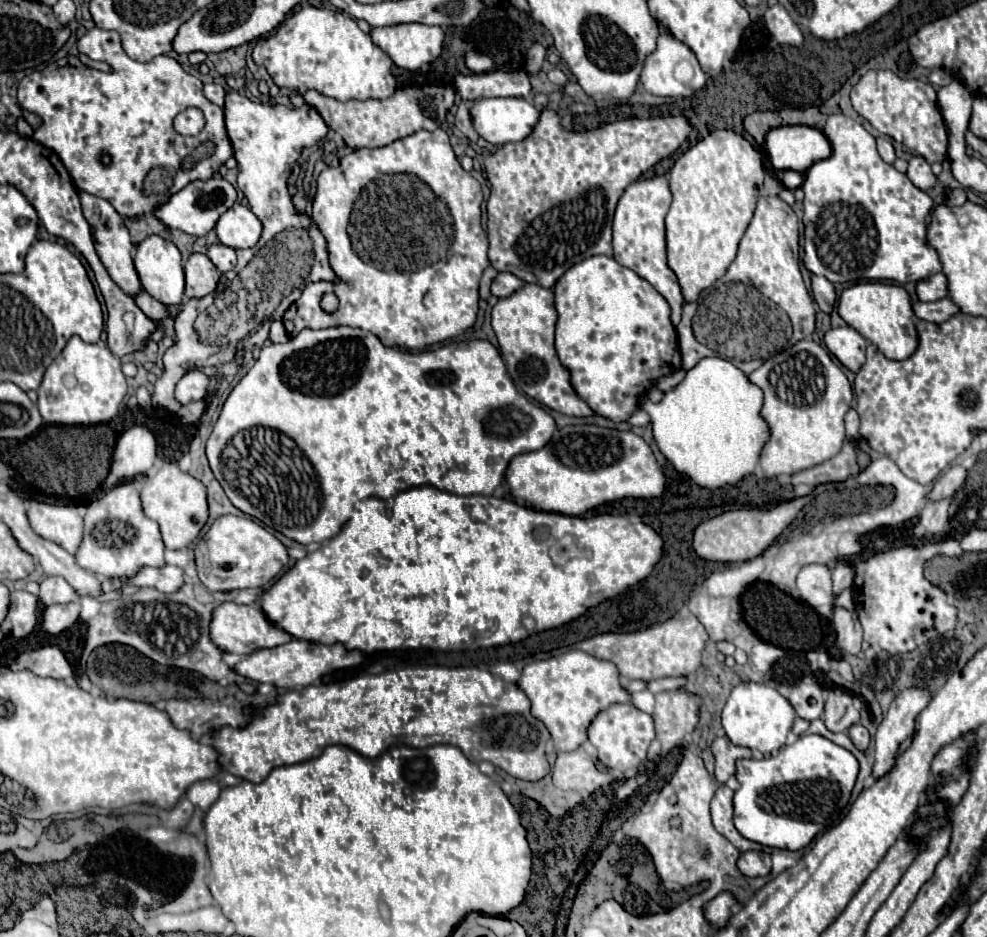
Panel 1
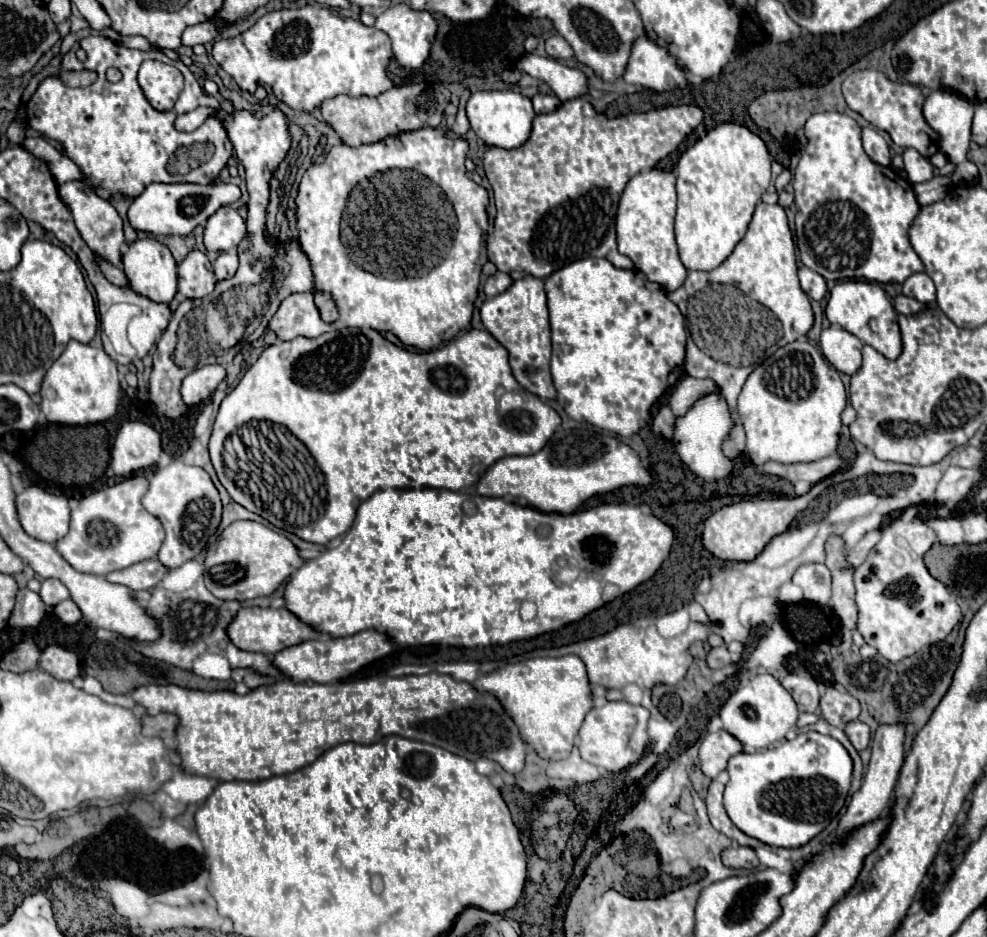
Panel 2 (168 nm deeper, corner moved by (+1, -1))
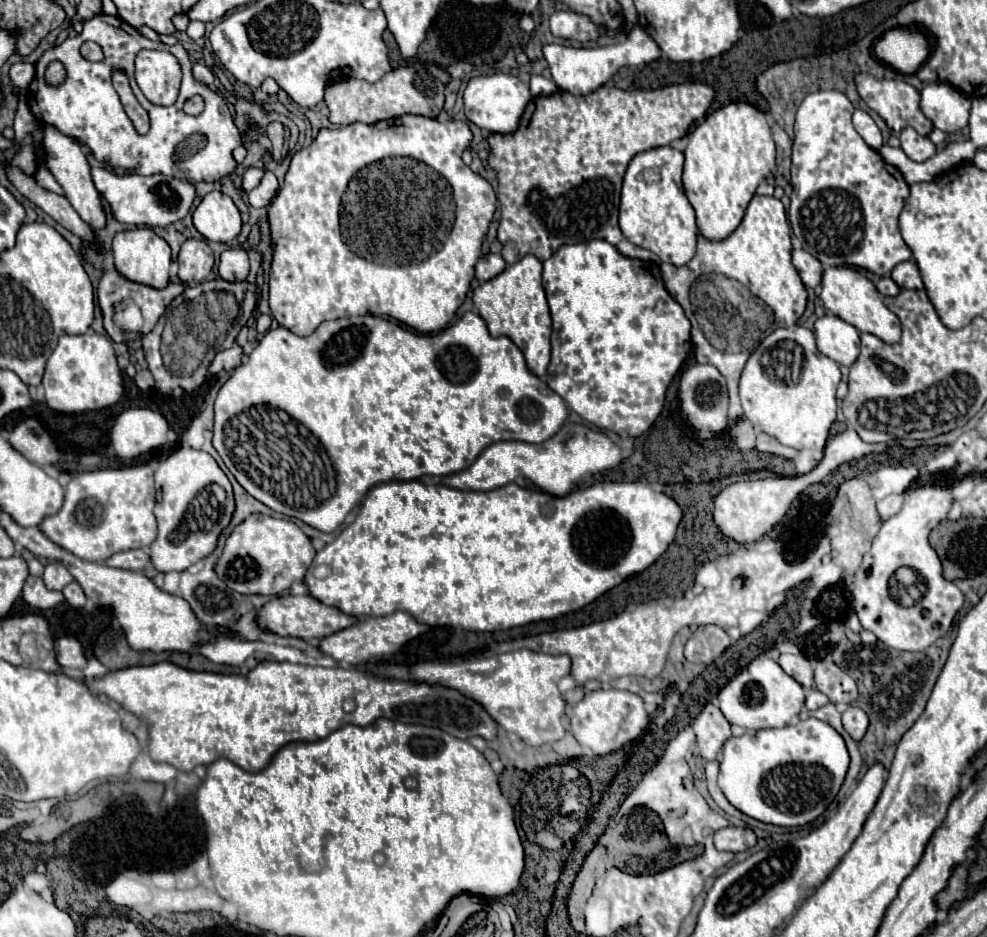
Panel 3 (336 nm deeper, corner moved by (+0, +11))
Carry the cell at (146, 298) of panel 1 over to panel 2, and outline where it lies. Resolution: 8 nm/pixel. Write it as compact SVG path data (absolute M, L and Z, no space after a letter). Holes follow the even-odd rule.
M96 256L96 260L98 260L98 264L100 264L104 276L106 276L112 284L116 284L116 286L120 286L120 288L130 288L128 278L126 278L126 274L124 274L122 268L116 268L116 266L108 264L106 260L102 260L102 258L98 258L98 256Z

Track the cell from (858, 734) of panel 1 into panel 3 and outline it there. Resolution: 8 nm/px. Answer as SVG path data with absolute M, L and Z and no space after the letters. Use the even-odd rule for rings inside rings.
M849 706L845 712L843 712L843 728L849 732L849 736L853 740L861 740L867 732L867 726L869 726L869 720L865 716L865 712L861 708L855 708L855 706Z

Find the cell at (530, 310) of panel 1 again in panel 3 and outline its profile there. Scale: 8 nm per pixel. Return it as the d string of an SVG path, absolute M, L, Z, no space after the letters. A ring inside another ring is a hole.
M525 256L473 290L473 304L477 306L481 318L487 322L489 334L511 338L525 354L529 370L537 376L547 372L551 356L551 316L541 282L541 270L543 266L535 256Z

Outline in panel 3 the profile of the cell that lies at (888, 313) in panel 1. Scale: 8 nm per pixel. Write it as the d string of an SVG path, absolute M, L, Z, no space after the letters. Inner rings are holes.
M837 266L825 268L823 278L821 278L821 304L827 312L835 314L837 318L849 322L855 326L859 332L869 332L877 338L881 338L887 344L895 344L901 338L901 322L899 318L883 304L875 284L865 278L856 267Z

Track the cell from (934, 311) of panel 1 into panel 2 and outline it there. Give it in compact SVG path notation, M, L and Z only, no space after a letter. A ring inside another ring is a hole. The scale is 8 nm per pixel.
M896 296L894 300L894 308L898 314L904 314L904 316L914 316L916 312L922 312L924 308L936 308L936 302L934 304L920 304L918 300L912 300L908 296Z

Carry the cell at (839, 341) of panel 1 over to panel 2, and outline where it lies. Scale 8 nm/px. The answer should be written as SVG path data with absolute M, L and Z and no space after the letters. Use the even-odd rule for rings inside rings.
M840 326L822 330L820 348L826 360L844 374L854 374L862 366L862 342Z

